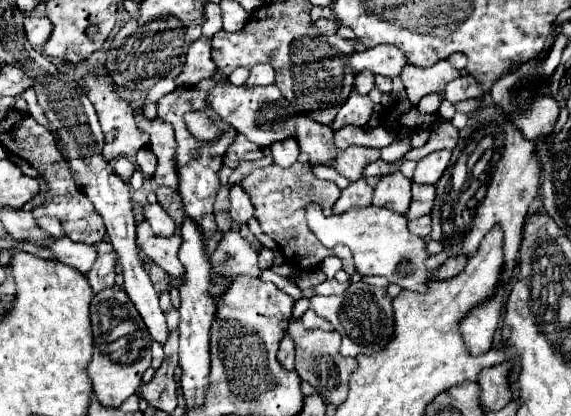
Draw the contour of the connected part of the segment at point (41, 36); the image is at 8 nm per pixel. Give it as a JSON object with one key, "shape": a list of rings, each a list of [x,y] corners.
{"shape":[[[26,16],[24,18],[24,30],[26,36],[30,40],[30,44],[40,50],[42,44],[48,40],[50,32],[52,32],[52,24],[48,18],[34,18],[34,16]]]}

